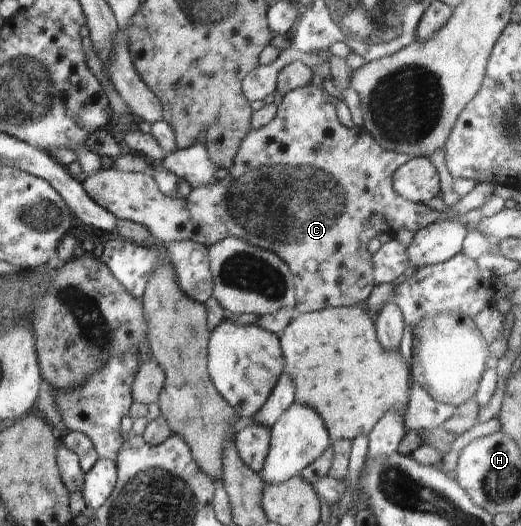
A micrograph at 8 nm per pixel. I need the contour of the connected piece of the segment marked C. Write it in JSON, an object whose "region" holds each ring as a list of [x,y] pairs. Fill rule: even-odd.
{"region":[[[310,82],[307,86],[296,88],[284,94],[283,97],[284,101],[282,101],[277,109],[276,117],[265,127],[262,127],[262,129],[253,129],[250,131],[242,143],[240,143],[238,155],[234,157],[233,165],[229,168],[229,175],[226,175],[224,179],[216,181],[216,183],[210,184],[208,187],[201,186],[200,188],[189,190],[185,198],[173,199],[163,195],[157,187],[155,179],[147,173],[116,171],[116,169],[101,169],[95,172],[94,175],[88,175],[82,184],[84,190],[94,203],[98,203],[108,213],[112,213],[113,217],[116,217],[118,220],[130,220],[144,225],[144,227],[148,227],[148,231],[150,231],[150,234],[155,240],[160,240],[163,243],[195,240],[197,243],[202,243],[208,247],[223,241],[226,237],[240,237],[240,239],[244,239],[244,241],[248,241],[252,245],[273,251],[286,263],[292,273],[295,285],[295,312],[299,314],[317,312],[329,307],[363,306],[365,304],[365,301],[368,300],[376,285],[373,273],[373,255],[368,251],[368,244],[373,237],[377,237],[383,233],[394,235],[399,229],[407,229],[416,234],[420,229],[430,226],[437,221],[455,219],[457,215],[466,217],[469,211],[482,207],[488,201],[488,197],[494,195],[496,187],[492,183],[476,183],[476,186],[468,195],[462,197],[456,205],[446,208],[446,211],[442,213],[429,208],[426,204],[413,203],[408,199],[404,199],[396,191],[393,191],[392,173],[400,165],[404,165],[406,161],[413,159],[412,156],[399,154],[391,150],[387,151],[379,147],[378,143],[375,143],[374,139],[370,136],[370,133],[359,126],[359,124],[352,127],[352,129],[344,127],[338,120],[336,113],[337,96],[329,87],[318,87]]]}

